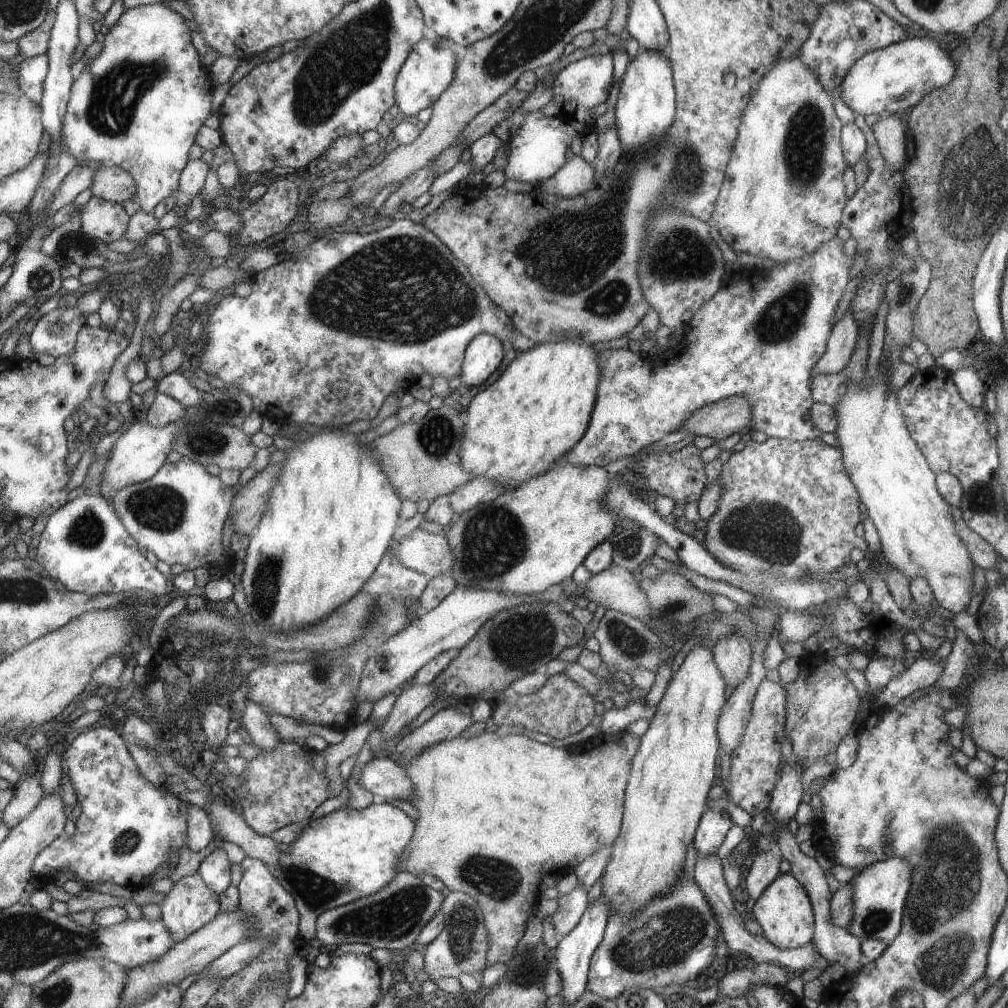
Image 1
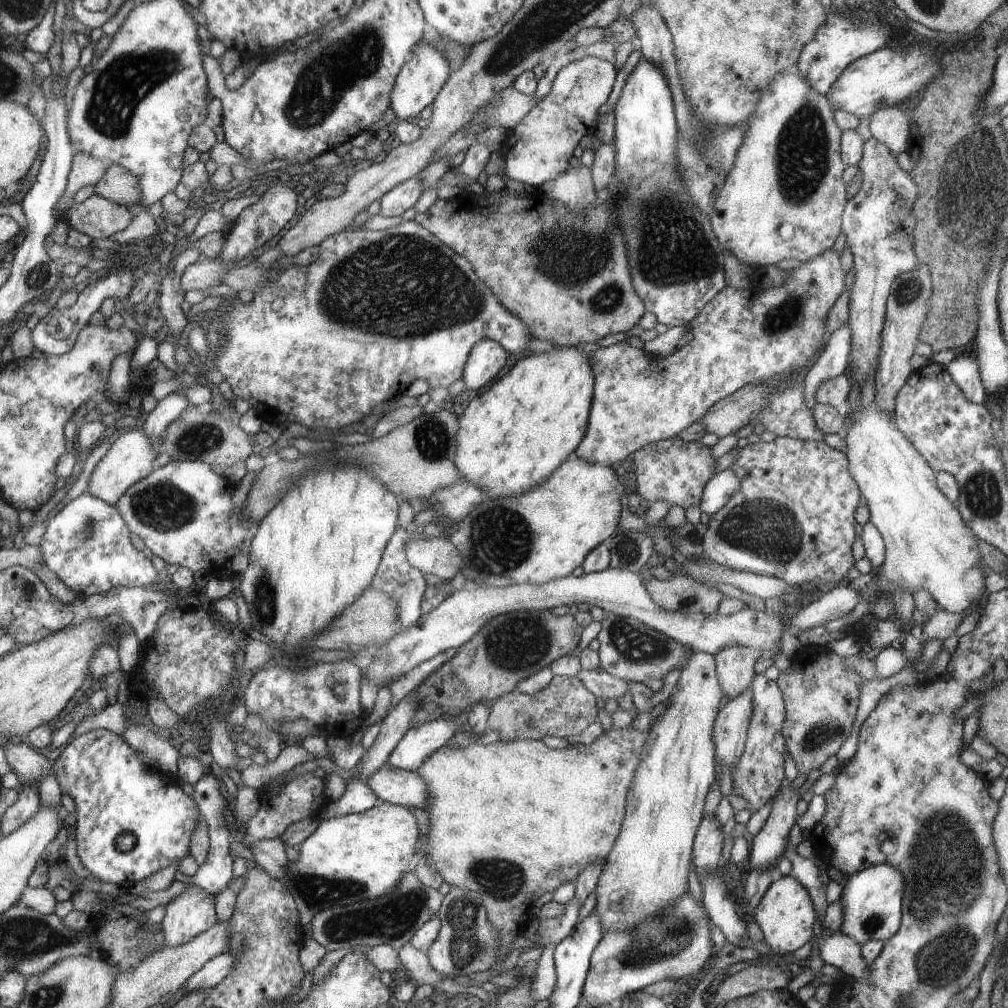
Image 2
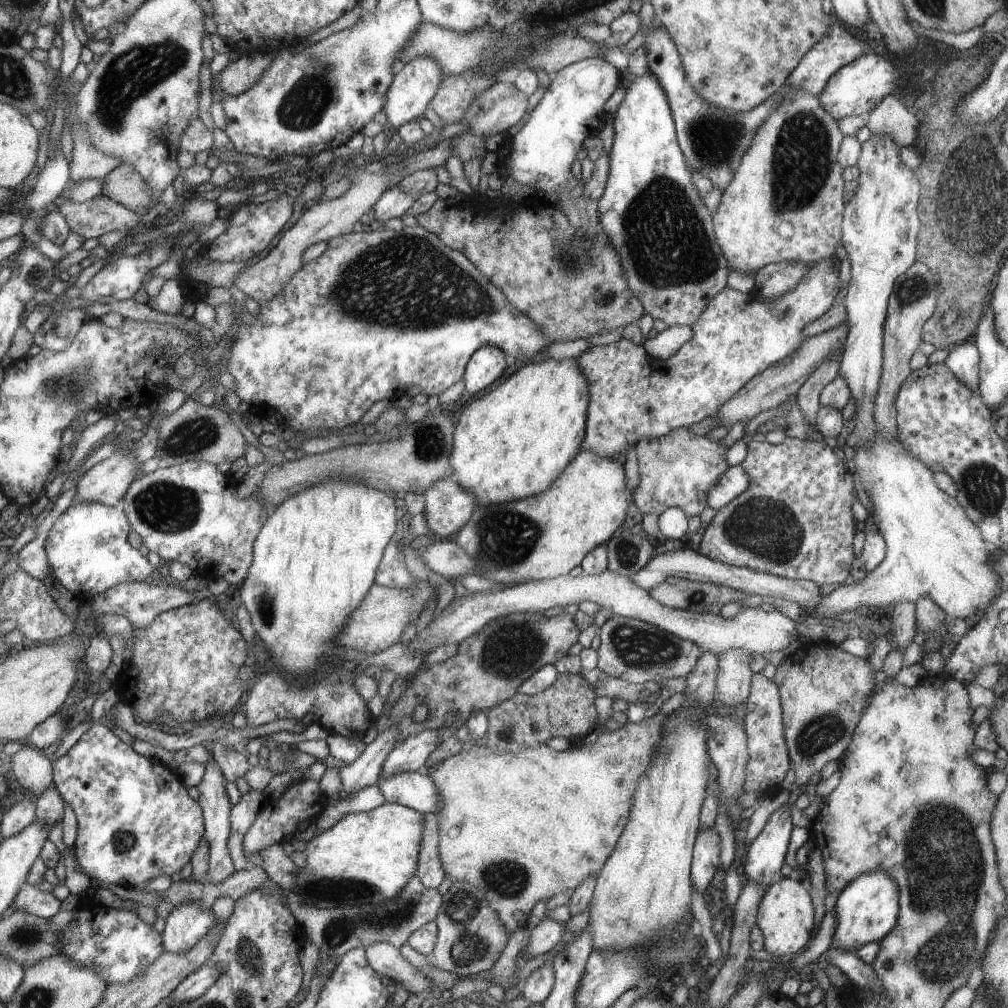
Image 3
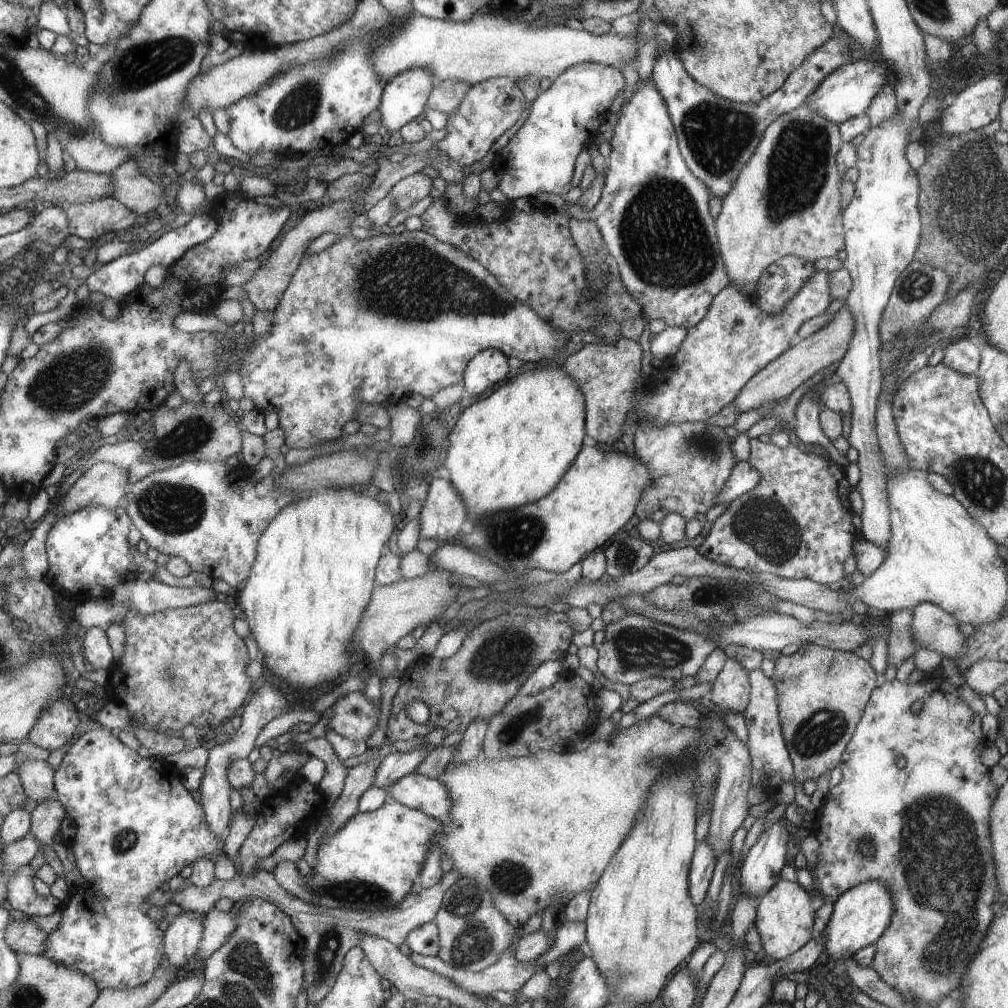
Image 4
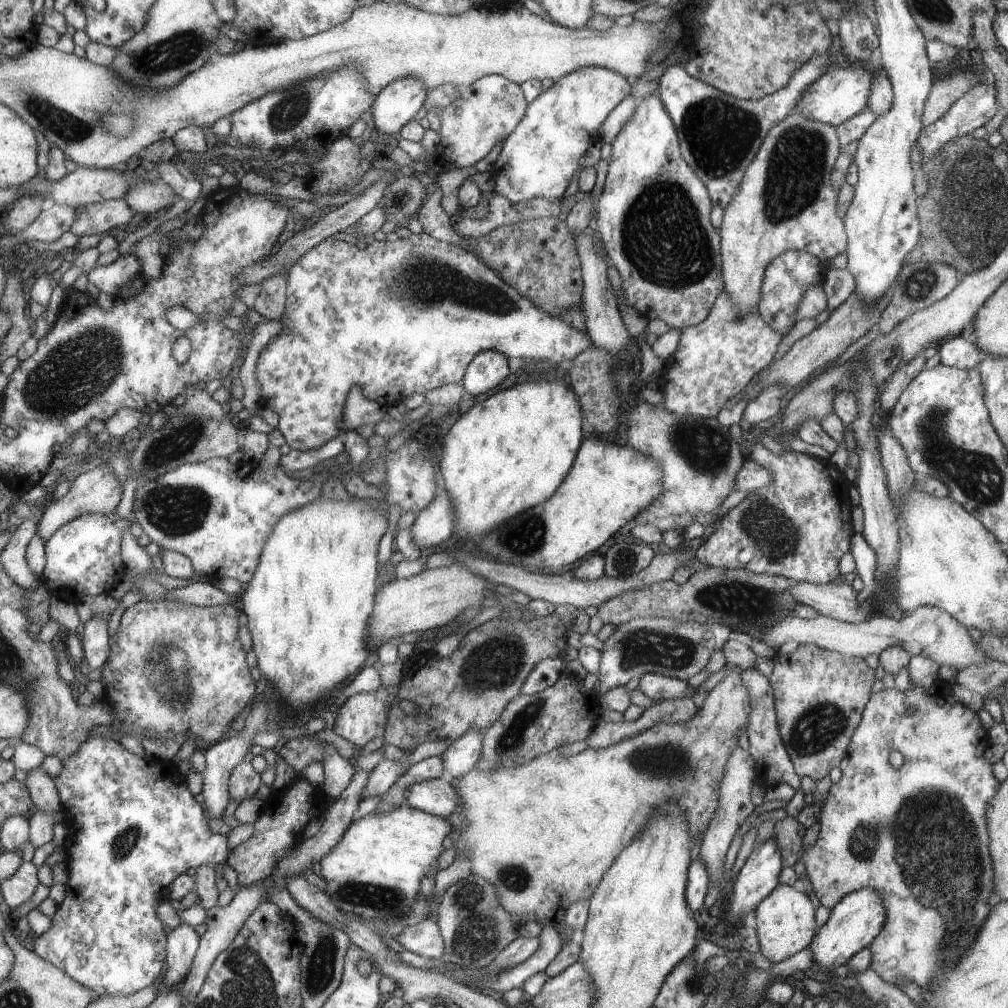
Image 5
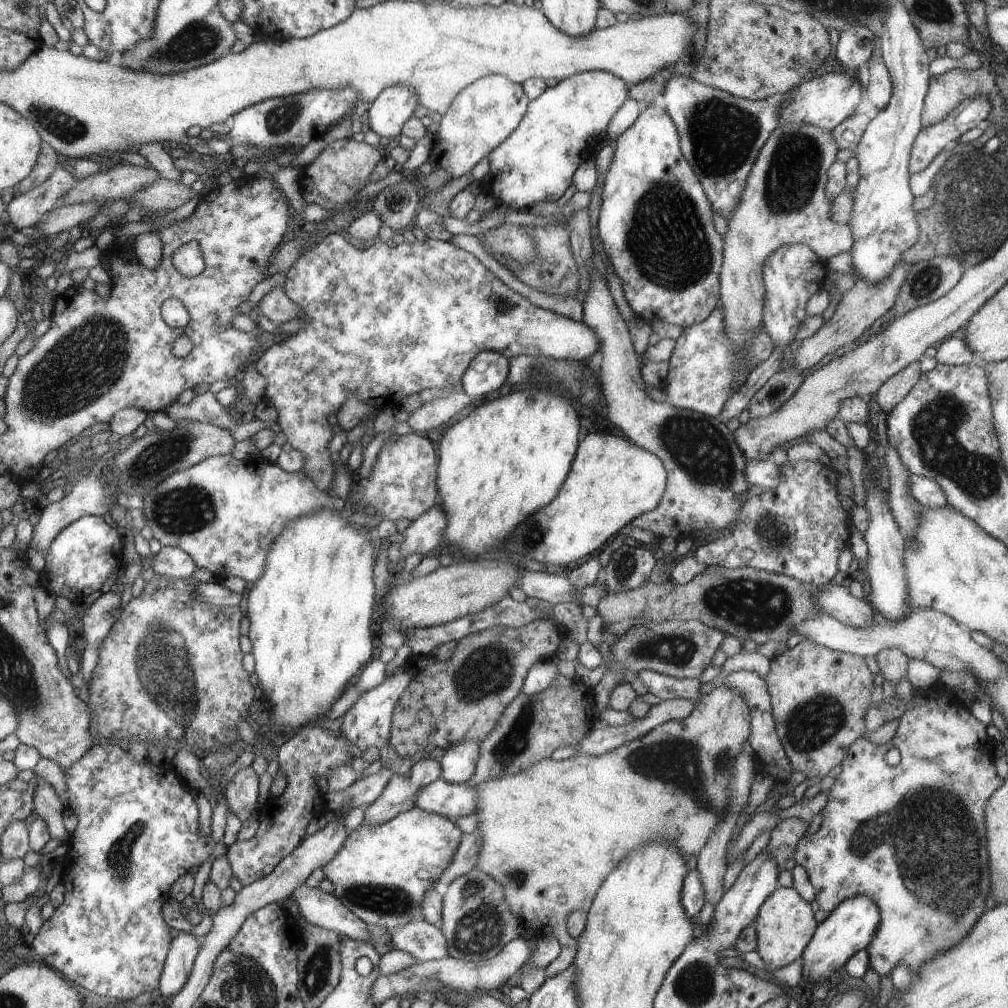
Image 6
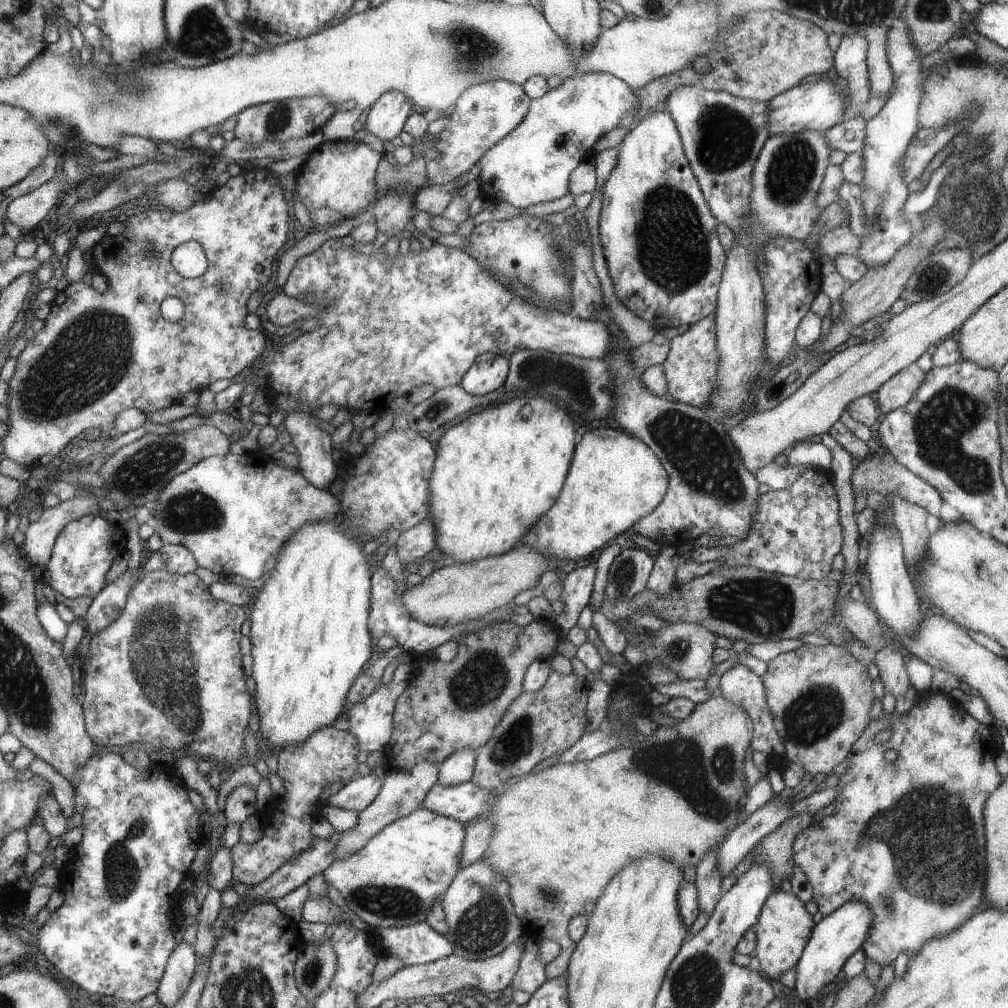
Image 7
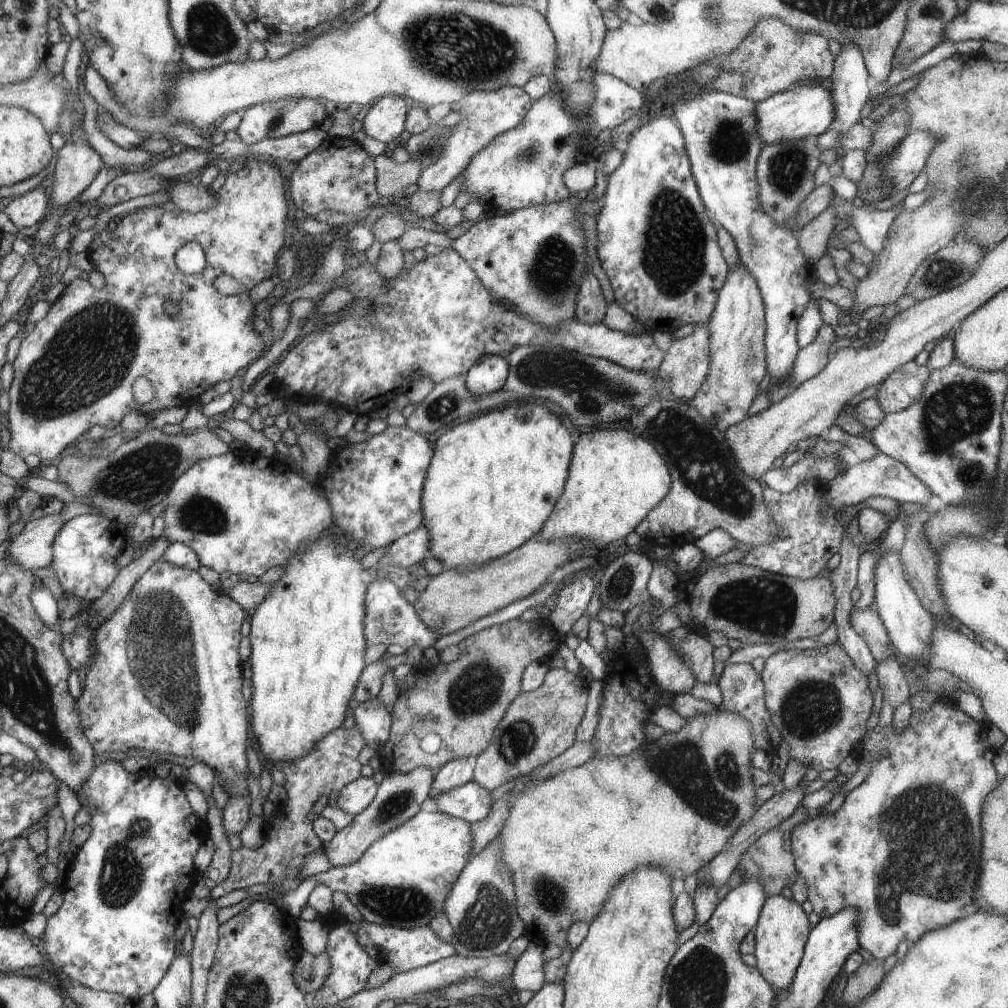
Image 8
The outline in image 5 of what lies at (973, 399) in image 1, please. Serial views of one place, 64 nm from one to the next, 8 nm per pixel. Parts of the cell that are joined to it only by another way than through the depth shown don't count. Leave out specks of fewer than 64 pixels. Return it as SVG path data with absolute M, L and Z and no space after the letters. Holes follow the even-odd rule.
M958 335L938 344L937 353L942 364L968 370L978 366L982 351L974 343Z

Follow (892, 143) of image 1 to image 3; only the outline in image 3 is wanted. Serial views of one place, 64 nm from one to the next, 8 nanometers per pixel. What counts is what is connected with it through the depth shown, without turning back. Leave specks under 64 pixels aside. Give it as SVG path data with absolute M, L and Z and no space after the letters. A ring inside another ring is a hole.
M898 94L888 95L866 117L872 133L888 135L899 145L912 145L918 136L919 118L904 106Z

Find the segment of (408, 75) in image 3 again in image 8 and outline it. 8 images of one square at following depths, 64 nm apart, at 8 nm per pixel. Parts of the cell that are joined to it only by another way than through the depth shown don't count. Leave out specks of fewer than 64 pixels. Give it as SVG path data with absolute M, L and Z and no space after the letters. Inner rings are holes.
M386 95L377 100L368 110L362 122L362 130L366 136L388 143L400 138L404 130L404 118L409 110L406 102L396 95Z

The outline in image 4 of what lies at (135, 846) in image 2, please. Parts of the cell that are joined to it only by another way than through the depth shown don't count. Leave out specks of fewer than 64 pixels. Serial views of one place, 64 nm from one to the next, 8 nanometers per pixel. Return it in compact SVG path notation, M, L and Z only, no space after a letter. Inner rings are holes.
M91 723L90 730L82 733L82 736L78 737L78 740L75 740L70 747L70 749L64 754L63 760L61 760L61 763L58 768L56 768L56 771L54 771L54 782L55 782L55 798L60 801L60 804L65 808L65 812L67 813L67 816L71 818L71 822L76 827L76 832L74 832L74 837L70 840L70 847L72 848L72 852L74 853L74 858L76 861L76 866L78 867L78 870L80 870L80 874L83 876L85 881L78 886L69 888L69 893L73 893L71 889L75 889L75 892L72 894L70 900L67 902L67 904L63 905L61 909L61 918L58 924L58 927L56 930L51 931L51 933L48 935L48 940L46 940L46 944L44 947L43 955L45 957L48 957L50 960L56 961L60 964L69 966L71 969L74 969L76 972L82 973L84 976L92 978L92 980L96 981L96 984L98 984L98 988L100 988L100 992L106 989L116 989L116 990L122 990L122 989L133 989L136 987L139 987L140 985L143 985L144 983L147 983L155 973L155 970L157 967L161 965L162 962L166 959L165 956L165 941L164 941L164 931L160 929L160 926L158 925L158 922L152 920L147 914L147 911L150 909L151 905L148 904L148 896L152 894L154 891L160 890L160 886L164 884L164 882L169 882L170 878L172 876L176 876L176 874L180 874L180 870L182 868L186 868L186 866L193 865L194 863L197 863L200 859L210 859L213 863L219 858L219 855L223 852L224 844L223 840L220 837L217 837L213 831L209 828L209 824L206 824L205 819L205 809L204 806L200 806L200 804L196 804L196 800L192 798L192 794L184 788L184 784L182 784L182 778L180 778L180 772L172 766L172 763L166 761L164 762L164 758L162 758L162 762L160 762L160 758L157 757L146 757L142 758L142 756L138 756L138 751L130 750L128 746L124 746L122 742L118 738L116 738L116 734L110 734L111 730L106 730L106 727L102 727L98 723Z

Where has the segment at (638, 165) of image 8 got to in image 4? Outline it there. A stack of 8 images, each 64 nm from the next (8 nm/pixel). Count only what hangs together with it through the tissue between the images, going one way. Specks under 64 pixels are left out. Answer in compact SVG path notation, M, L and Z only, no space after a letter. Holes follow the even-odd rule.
M654 84L643 85L622 108L610 144L603 191L590 214L608 252L618 263L617 276L633 299L642 305L643 318L660 318L668 327L696 327L708 315L716 296L729 286L729 276L721 255L716 222L709 211L711 194L705 183L694 176L685 160L676 125Z

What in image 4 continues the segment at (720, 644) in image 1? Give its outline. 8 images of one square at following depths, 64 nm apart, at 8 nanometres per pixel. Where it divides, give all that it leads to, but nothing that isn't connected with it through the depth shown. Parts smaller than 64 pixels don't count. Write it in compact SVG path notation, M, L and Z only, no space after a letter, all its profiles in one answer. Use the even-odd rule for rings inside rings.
M727 658L724 670L714 680L711 689L710 698L714 706L720 711L743 714L749 706L751 695L749 670L740 661Z

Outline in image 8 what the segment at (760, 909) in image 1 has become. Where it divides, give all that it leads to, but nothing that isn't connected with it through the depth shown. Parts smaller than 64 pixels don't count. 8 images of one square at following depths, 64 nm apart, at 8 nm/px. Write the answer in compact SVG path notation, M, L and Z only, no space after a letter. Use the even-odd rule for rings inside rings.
M782 894L765 900L760 918L753 928L755 934L754 956L756 968L776 991L788 988L796 976L797 968L804 958L804 944L808 942L808 916L794 899L786 899Z

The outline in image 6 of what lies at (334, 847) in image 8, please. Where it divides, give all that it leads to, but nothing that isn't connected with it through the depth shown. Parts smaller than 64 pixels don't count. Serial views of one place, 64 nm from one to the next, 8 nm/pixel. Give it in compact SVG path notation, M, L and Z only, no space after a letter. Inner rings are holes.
M434 758L418 760L406 774L394 773L387 782L382 794L370 806L365 808L363 824L381 825L392 820L396 815L409 811L415 806L415 798L417 797L418 791L440 778L441 766Z

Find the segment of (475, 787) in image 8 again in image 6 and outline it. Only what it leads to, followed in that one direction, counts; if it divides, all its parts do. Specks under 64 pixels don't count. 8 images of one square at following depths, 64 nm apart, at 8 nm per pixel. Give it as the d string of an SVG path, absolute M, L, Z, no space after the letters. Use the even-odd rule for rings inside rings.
M438 779L418 791L415 806L456 821L460 816L476 813L478 799L479 792L468 782L456 784Z

